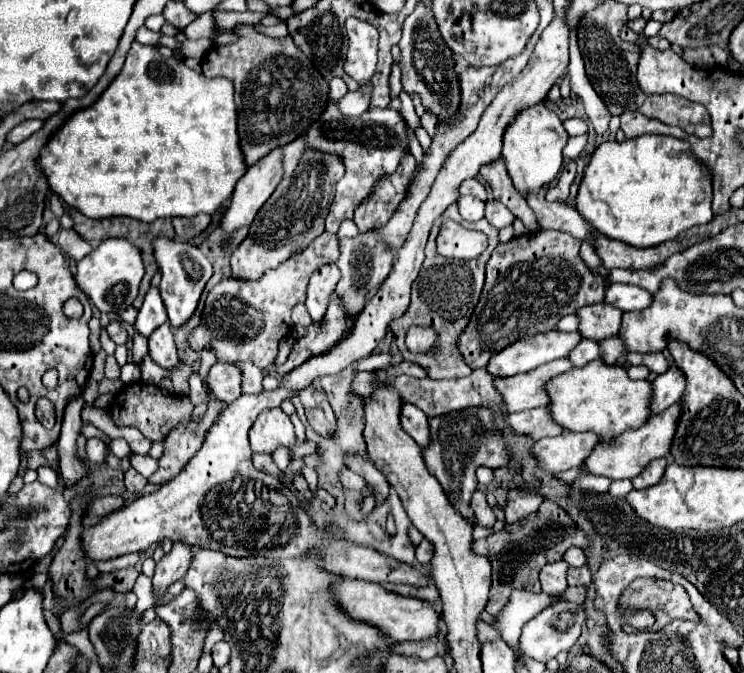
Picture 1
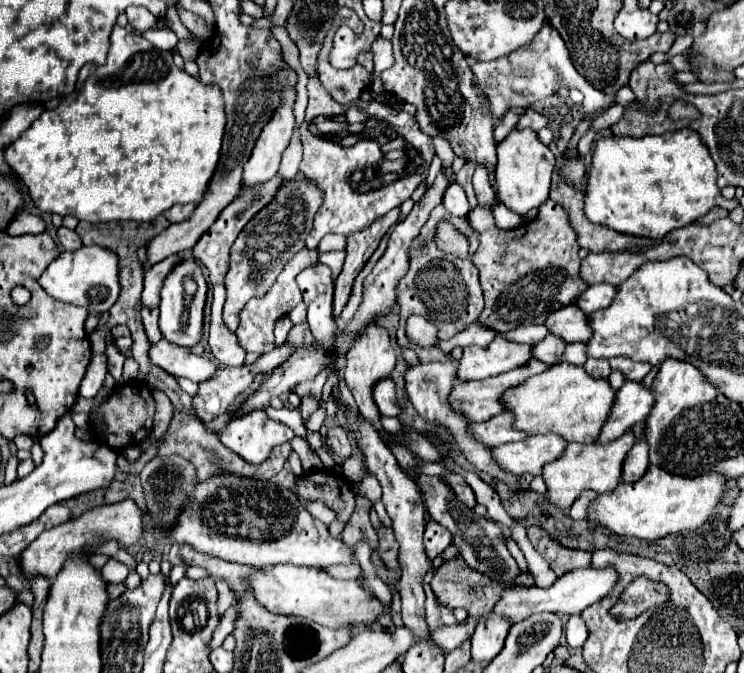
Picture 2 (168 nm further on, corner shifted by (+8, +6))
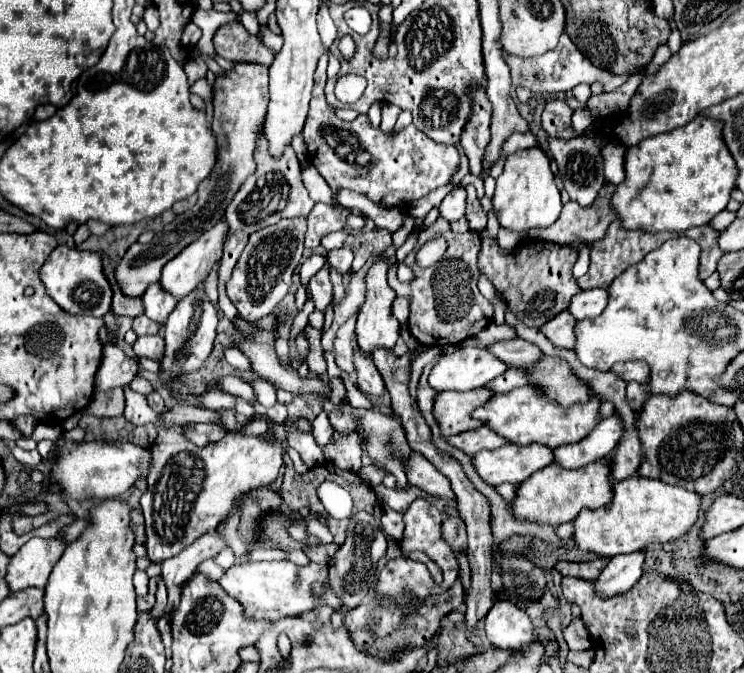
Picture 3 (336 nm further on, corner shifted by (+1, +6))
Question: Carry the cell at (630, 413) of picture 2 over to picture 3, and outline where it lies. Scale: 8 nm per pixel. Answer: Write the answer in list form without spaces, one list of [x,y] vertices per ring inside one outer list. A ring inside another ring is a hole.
[[[610,416],[602,422],[598,422],[598,426],[592,430],[592,434],[588,434],[588,438],[582,438],[576,444],[558,446],[554,450],[554,464],[562,466],[566,470],[574,470],[574,468],[592,464],[592,462],[608,456],[614,450],[620,434],[622,434],[620,418]]]

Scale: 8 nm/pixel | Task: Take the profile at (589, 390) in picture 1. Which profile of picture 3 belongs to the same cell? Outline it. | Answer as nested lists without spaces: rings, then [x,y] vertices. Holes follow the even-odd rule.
[[[532,386],[516,388],[508,394],[496,394],[492,396],[484,406],[474,410],[474,418],[480,420],[484,426],[506,438],[510,444],[516,446],[530,446],[530,444],[542,444],[550,448],[558,448],[562,444],[574,444],[586,438],[594,426],[598,424],[598,408],[600,402],[594,398],[586,404],[574,404],[572,408],[564,410],[550,402],[548,398],[542,398],[540,392]]]

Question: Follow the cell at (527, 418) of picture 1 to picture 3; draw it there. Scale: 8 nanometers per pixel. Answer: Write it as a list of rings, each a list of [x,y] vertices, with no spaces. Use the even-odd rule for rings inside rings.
[[[480,426],[476,430],[468,430],[464,434],[456,434],[456,436],[448,438],[448,442],[452,446],[460,448],[462,452],[466,452],[468,456],[474,456],[480,450],[494,450],[494,448],[500,448],[500,446],[508,444],[504,438],[500,438],[498,434],[494,434],[486,426]]]

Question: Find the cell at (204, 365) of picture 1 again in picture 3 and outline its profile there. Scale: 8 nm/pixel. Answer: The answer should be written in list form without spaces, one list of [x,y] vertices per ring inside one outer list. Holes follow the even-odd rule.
[[[292,218],[292,220],[280,220],[276,226],[268,226],[250,236],[238,260],[238,266],[234,266],[226,286],[226,294],[230,302],[238,308],[240,318],[244,318],[246,322],[256,322],[272,314],[272,310],[276,310],[280,300],[290,290],[290,278],[294,268],[302,260],[304,234],[306,234],[306,218]]]

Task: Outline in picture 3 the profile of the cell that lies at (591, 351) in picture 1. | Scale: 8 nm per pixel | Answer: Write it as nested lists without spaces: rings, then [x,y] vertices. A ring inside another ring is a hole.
[[[520,338],[494,342],[490,346],[484,346],[484,350],[494,354],[502,362],[506,362],[508,366],[528,366],[528,364],[540,360],[540,354],[542,354],[538,346],[534,346],[530,342],[524,342]]]

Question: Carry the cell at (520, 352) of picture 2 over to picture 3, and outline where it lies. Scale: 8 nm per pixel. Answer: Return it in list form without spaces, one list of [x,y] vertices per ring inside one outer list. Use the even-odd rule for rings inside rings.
[[[460,346],[456,348],[452,354],[444,354],[438,364],[432,368],[428,384],[436,390],[436,392],[446,392],[446,390],[456,390],[456,392],[466,392],[466,390],[474,390],[484,386],[486,382],[494,380],[496,376],[506,372],[506,364],[500,362],[496,356],[492,356],[486,350],[476,350],[474,346]]]

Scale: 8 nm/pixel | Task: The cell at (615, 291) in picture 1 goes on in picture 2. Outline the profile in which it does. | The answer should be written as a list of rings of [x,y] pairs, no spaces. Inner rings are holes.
[[[607,282],[605,284],[597,284],[597,286],[589,286],[589,290],[585,290],[585,294],[579,296],[577,300],[577,306],[591,314],[595,310],[601,310],[605,306],[609,306],[613,302],[613,298],[617,296],[617,286],[609,286]]]

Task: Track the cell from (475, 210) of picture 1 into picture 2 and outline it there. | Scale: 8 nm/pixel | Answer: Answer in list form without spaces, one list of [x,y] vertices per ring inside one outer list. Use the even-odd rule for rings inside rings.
[[[459,184],[449,186],[449,190],[443,196],[443,206],[455,216],[467,216],[469,210],[471,210],[467,196],[465,196],[465,190]]]

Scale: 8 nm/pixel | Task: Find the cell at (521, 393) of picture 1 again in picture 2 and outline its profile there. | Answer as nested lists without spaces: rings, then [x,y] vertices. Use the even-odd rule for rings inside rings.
[[[531,358],[527,364],[505,374],[477,380],[477,382],[457,382],[451,390],[449,402],[455,410],[465,414],[471,422],[485,422],[495,414],[503,412],[505,402],[501,402],[505,390],[521,384],[533,374],[541,374],[549,368],[545,362]]]

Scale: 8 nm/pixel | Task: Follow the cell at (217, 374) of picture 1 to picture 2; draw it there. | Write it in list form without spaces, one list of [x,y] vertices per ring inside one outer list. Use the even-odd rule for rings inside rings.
[[[157,342],[149,350],[149,358],[153,364],[161,366],[173,376],[185,376],[191,382],[205,382],[217,374],[217,366],[203,356],[195,356],[191,350],[181,346],[173,346],[171,342]]]

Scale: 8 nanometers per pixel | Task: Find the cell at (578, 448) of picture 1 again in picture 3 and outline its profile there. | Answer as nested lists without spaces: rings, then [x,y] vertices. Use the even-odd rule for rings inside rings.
[[[506,444],[502,448],[484,450],[472,456],[472,466],[486,484],[498,486],[502,482],[520,484],[536,470],[552,464],[552,460],[552,448],[548,446]]]

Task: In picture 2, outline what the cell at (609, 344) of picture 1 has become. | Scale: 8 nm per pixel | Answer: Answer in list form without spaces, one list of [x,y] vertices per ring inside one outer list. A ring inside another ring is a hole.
[[[573,342],[573,344],[569,344],[561,360],[567,360],[567,362],[583,366],[585,360],[587,360],[587,342]]]

